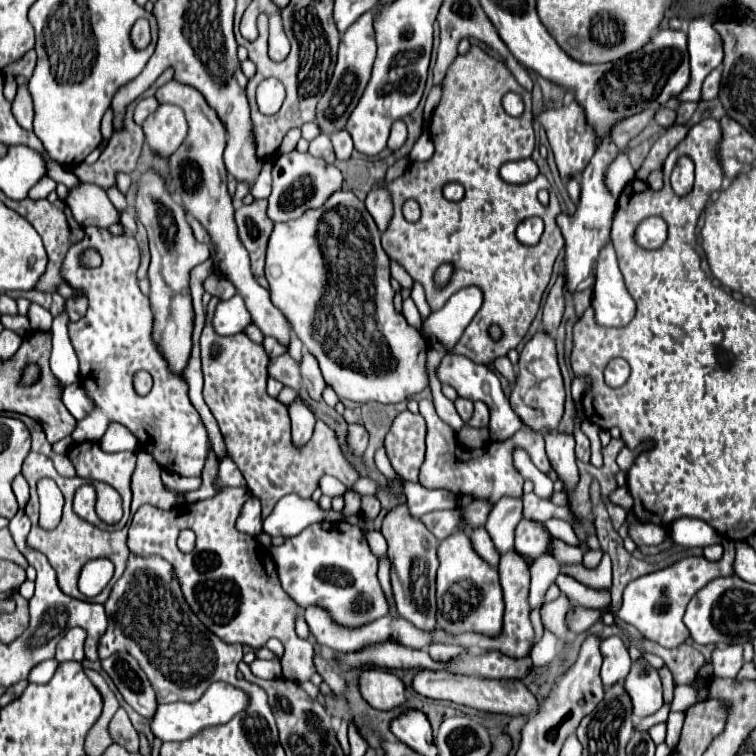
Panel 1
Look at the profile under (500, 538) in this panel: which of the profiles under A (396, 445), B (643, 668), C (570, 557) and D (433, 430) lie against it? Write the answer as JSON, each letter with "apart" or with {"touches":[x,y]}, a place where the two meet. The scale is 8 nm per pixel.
{"A":"apart","B":"apart","C":"apart","D":{"touches":[507,496]}}

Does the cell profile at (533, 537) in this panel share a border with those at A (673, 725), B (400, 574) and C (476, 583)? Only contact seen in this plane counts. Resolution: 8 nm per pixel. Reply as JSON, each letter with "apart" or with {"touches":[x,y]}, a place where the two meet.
{"A":"apart","B":"apart","C":"apart"}

